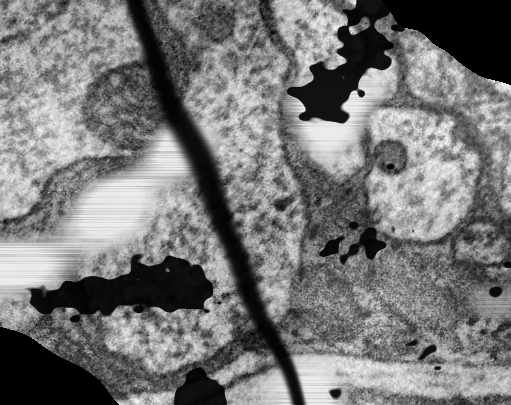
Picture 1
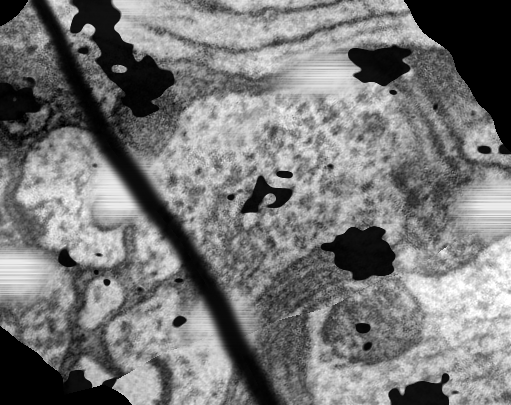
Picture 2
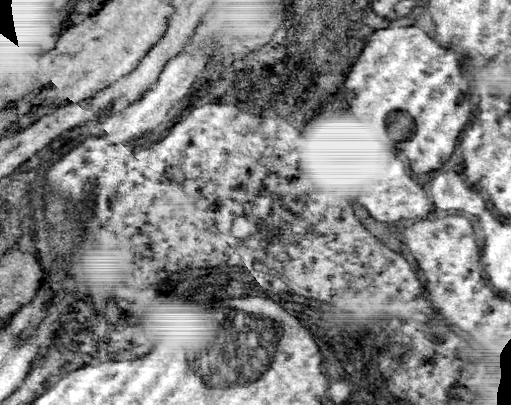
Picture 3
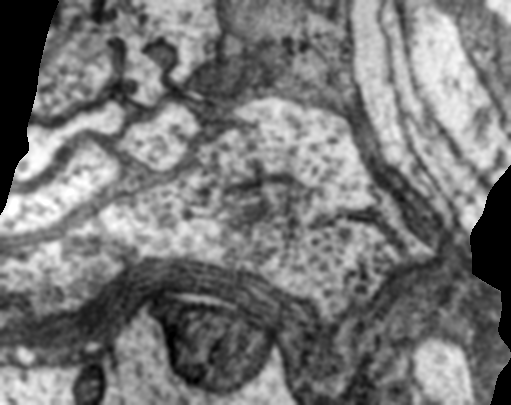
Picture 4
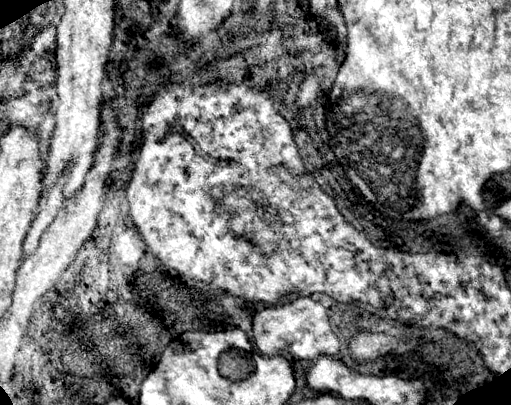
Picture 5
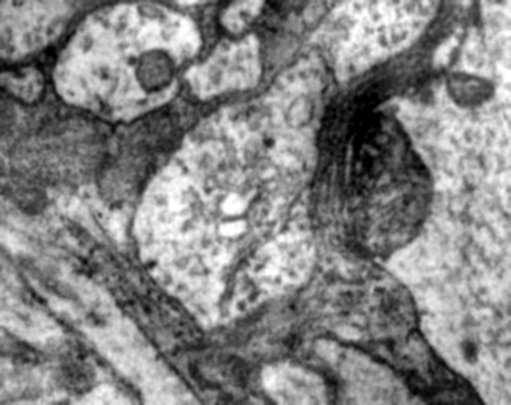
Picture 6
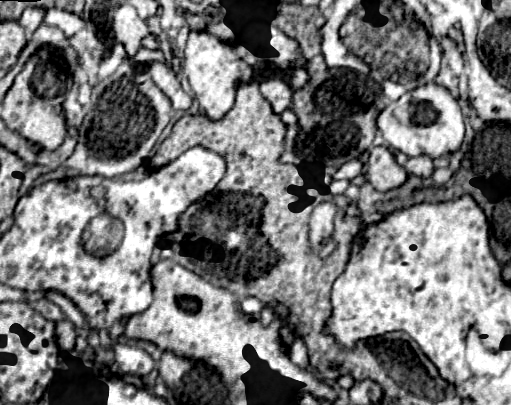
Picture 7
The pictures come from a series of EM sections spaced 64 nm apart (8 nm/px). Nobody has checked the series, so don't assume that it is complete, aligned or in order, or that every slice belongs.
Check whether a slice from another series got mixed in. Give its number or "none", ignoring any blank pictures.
7

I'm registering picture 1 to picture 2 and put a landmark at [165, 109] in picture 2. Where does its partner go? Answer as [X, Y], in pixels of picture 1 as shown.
[310, 308]

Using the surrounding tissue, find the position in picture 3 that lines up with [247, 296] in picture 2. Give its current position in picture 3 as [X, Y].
[288, 291]

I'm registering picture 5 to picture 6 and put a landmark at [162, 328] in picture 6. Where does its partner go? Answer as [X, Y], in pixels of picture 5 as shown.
[113, 140]

